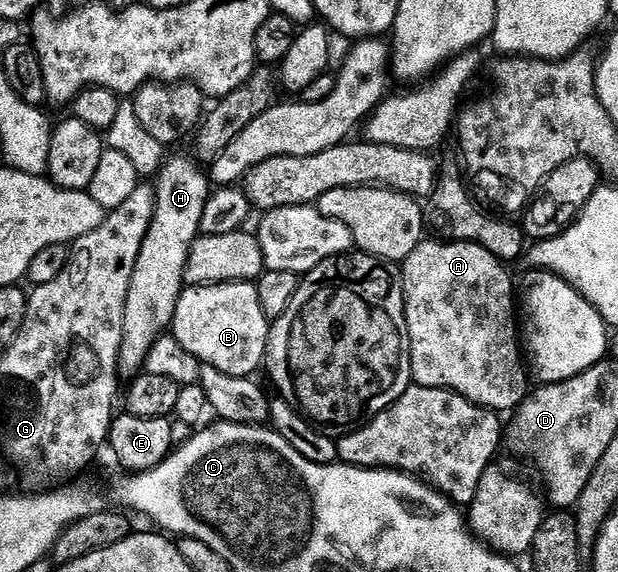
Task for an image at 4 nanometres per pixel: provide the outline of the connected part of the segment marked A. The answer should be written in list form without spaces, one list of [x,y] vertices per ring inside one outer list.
[[[425,239],[420,242],[413,253],[402,262],[402,272],[404,274],[404,314],[408,324],[408,334],[410,335],[410,351],[412,352],[412,379],[417,385],[425,385],[431,389],[450,389],[453,393],[462,395],[475,405],[480,405],[484,409],[493,411],[515,410],[524,402],[524,398],[530,392],[530,373],[526,368],[525,358],[522,356],[522,341],[518,336],[518,301],[514,296],[514,281],[507,273],[505,262],[498,258],[486,247],[478,247],[474,243],[465,241],[445,241],[443,239]]]

